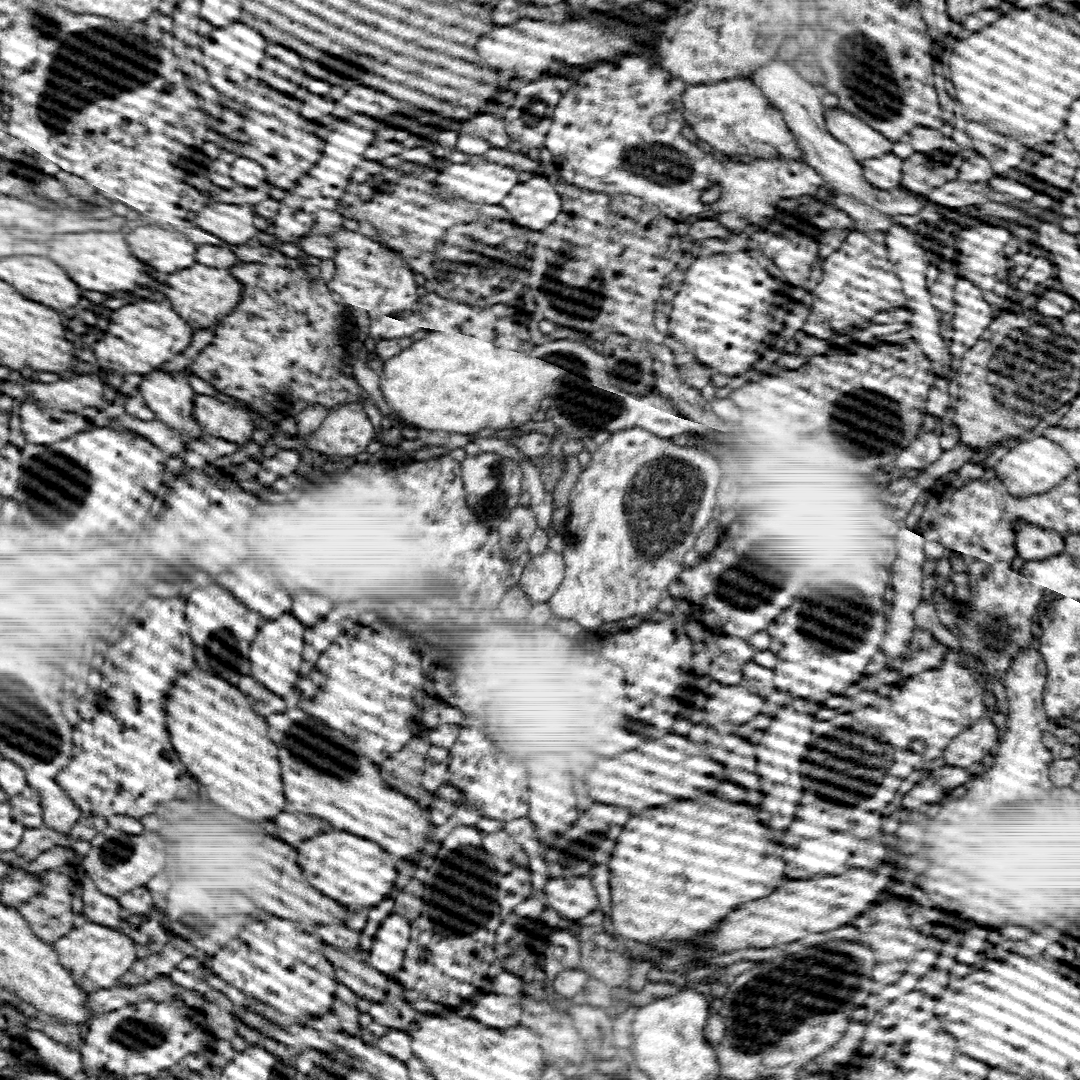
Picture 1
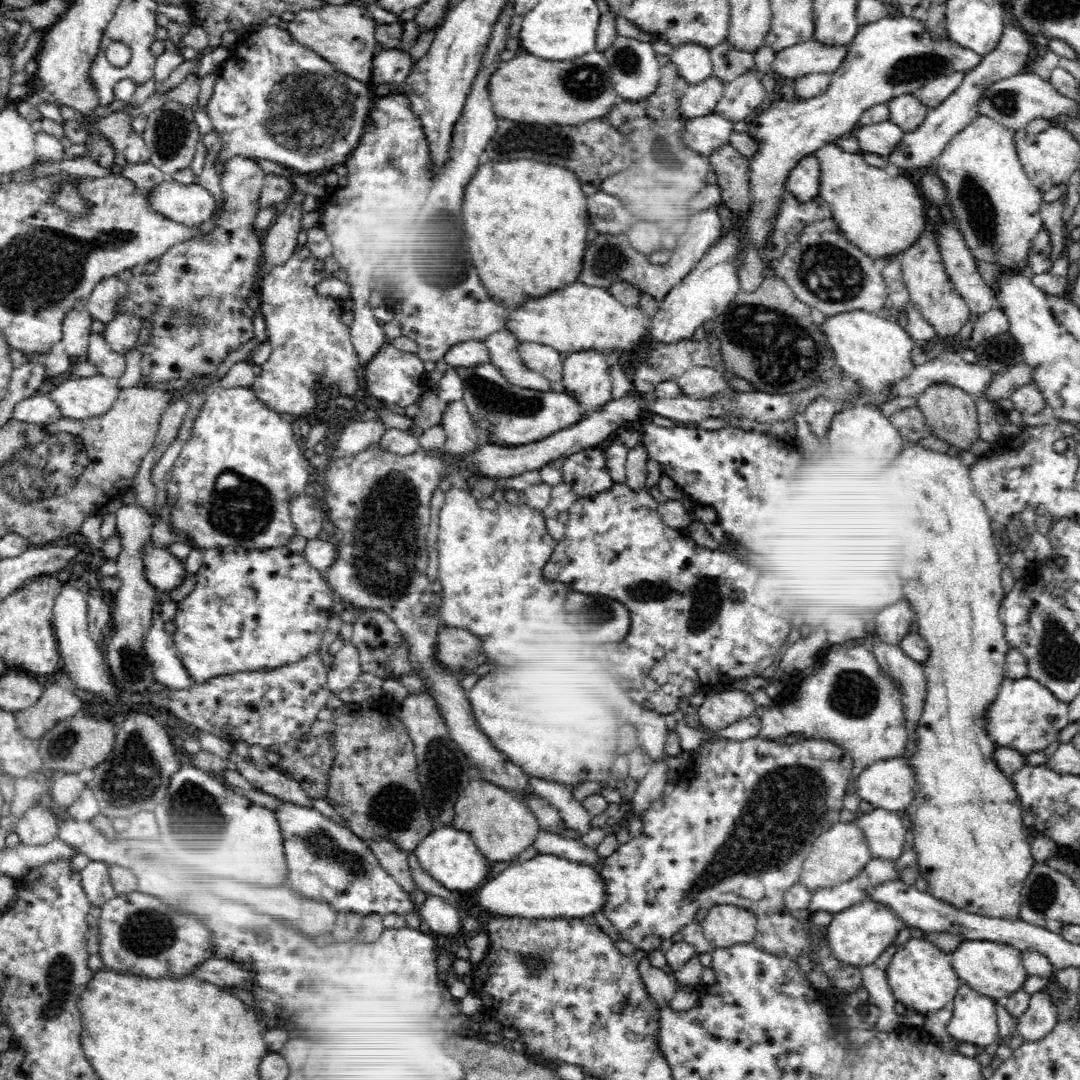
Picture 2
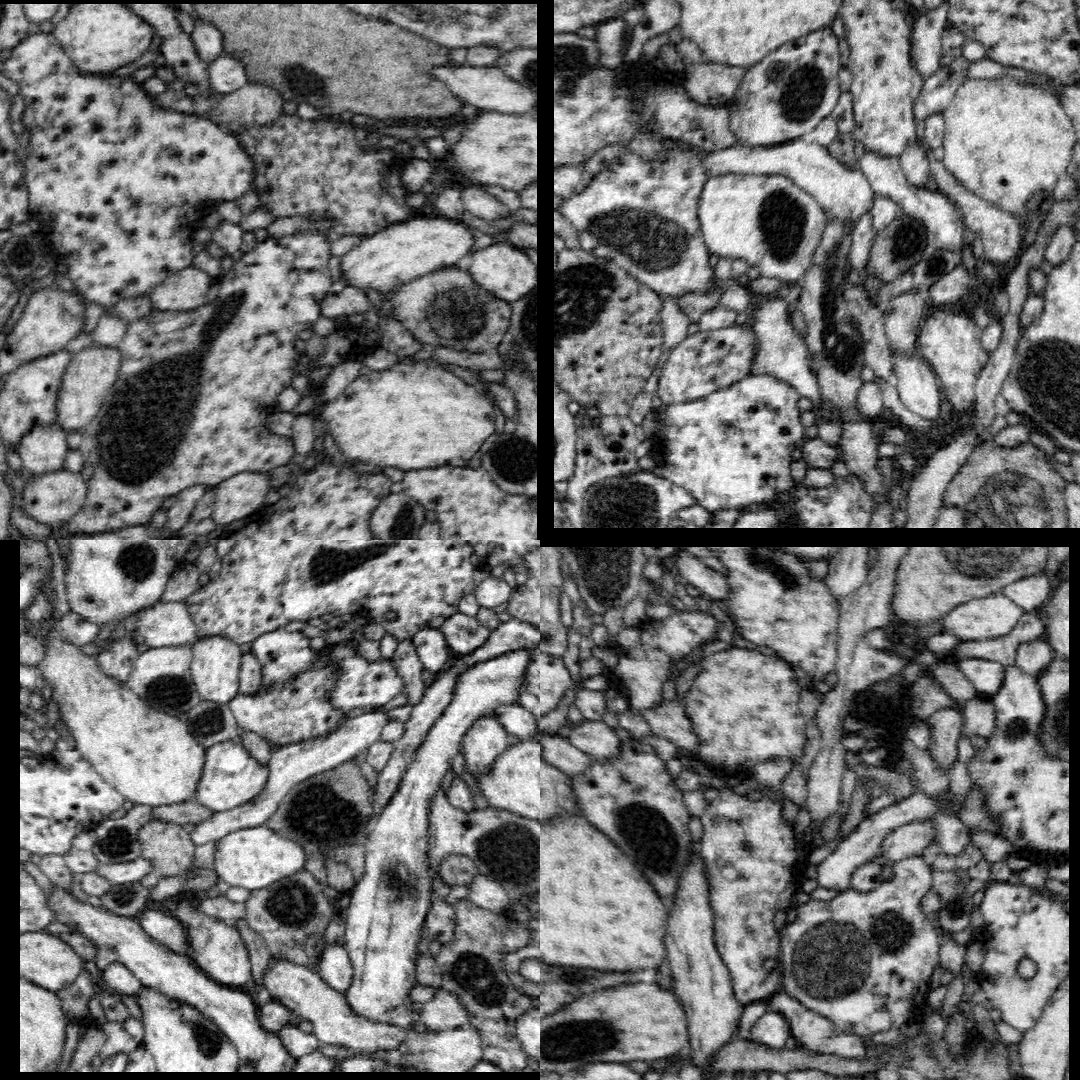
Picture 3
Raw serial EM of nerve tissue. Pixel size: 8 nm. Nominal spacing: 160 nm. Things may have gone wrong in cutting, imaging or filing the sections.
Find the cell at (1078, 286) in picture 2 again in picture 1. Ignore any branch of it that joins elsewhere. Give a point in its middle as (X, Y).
(97, 957)

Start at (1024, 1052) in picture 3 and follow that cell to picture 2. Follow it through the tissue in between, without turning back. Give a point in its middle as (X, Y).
(69, 50)

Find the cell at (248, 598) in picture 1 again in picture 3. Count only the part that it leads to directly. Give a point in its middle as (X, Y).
(164, 625)

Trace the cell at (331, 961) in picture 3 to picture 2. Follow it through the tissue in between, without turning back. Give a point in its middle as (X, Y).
(803, 181)

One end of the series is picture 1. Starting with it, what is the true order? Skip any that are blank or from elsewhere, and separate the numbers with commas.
1, 3, 2

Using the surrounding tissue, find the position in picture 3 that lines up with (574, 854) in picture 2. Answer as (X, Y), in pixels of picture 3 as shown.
(366, 309)

